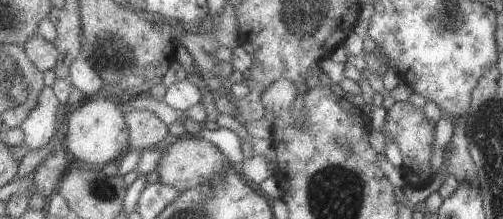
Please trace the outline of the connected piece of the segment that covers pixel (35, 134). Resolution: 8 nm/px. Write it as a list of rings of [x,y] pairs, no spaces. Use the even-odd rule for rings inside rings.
[[[46,86],[42,90],[38,106],[34,107],[21,125],[26,135],[23,145],[28,147],[28,151],[42,149],[52,141],[52,135],[56,133],[56,110],[60,103],[52,86]]]

